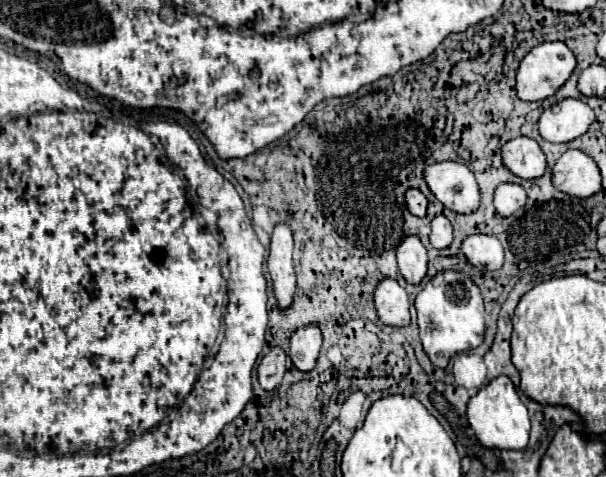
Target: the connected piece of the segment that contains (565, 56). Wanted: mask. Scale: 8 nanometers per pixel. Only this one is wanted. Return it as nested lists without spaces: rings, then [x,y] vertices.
[[[544,42],[532,48],[516,72],[520,100],[544,100],[552,96],[574,72],[576,58],[564,42]]]

